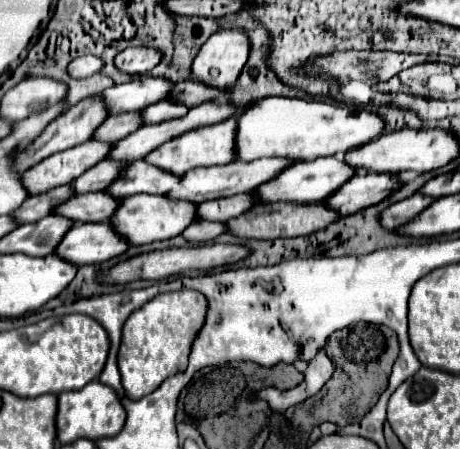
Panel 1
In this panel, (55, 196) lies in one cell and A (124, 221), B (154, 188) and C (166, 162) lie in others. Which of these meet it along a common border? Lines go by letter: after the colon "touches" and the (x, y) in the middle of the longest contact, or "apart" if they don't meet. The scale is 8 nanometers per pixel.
A: apart
B: apart
C: apart

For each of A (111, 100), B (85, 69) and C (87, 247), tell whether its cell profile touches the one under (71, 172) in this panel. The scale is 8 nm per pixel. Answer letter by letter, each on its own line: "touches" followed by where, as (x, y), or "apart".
A: apart
B: apart
C: apart

